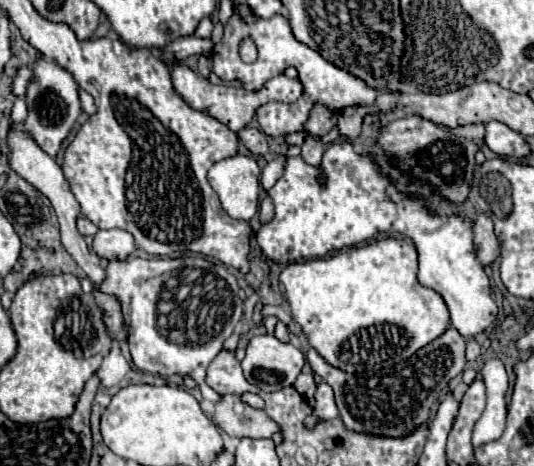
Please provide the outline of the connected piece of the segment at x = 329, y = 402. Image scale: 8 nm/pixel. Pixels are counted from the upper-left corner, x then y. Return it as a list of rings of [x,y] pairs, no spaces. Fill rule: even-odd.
[[[320,382],[316,388],[316,406],[310,418],[306,418],[306,428],[312,430],[318,422],[326,422],[330,418],[338,418],[338,408],[334,404],[334,394],[326,382]]]

